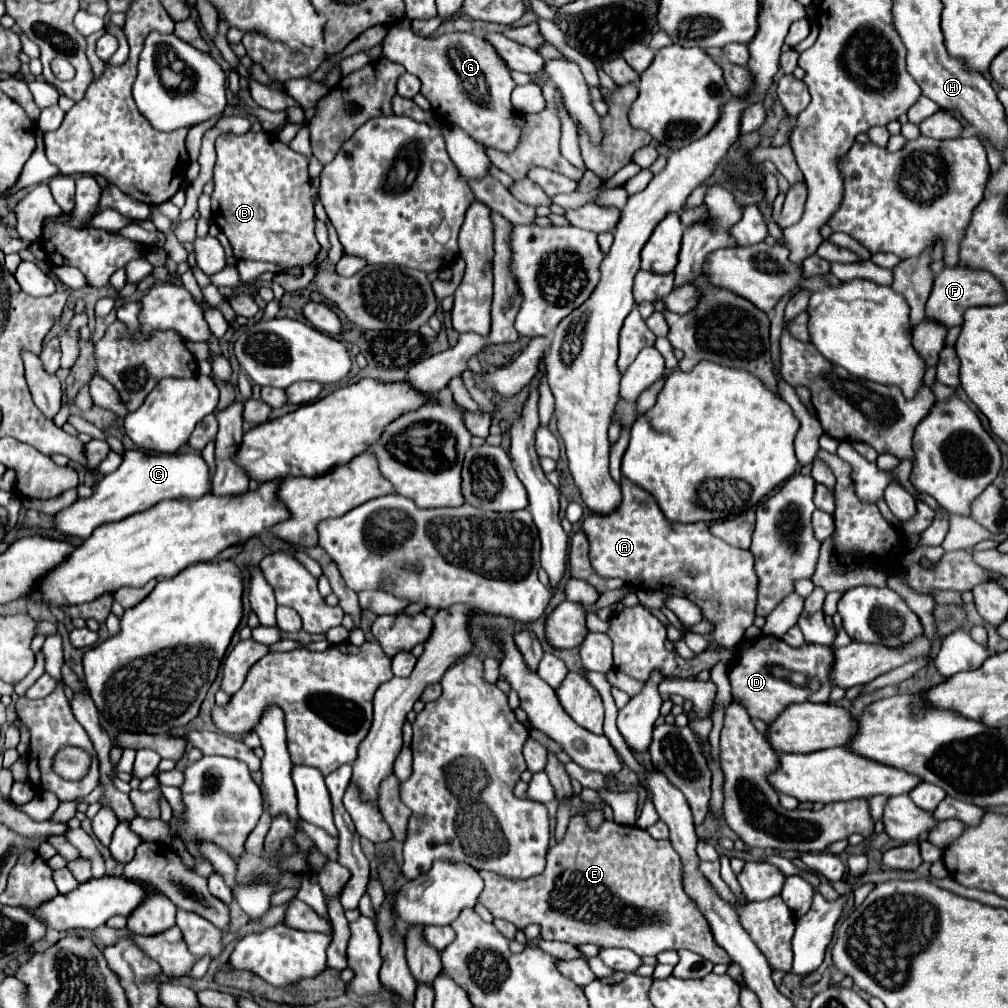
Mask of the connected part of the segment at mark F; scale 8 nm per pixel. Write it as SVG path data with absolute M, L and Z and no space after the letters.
M944 268L934 278L932 294L926 302L926 318L942 324L944 328L952 328L962 324L962 314L972 306L994 306L1006 302L1006 290L1002 284L984 270L964 270L964 268Z

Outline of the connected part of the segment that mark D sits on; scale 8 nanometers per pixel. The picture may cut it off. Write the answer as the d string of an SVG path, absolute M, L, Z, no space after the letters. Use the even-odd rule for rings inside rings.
M760 636L740 654L738 662L728 670L732 696L744 702L750 718L758 718L770 724L790 704L828 702L832 690L832 684L828 680L832 660L834 654L828 646L804 644L802 648L790 648L784 640L776 636ZM780 668L788 672L780 672Z

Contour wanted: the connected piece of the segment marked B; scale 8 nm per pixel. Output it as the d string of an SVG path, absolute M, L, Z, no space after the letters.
M246 132L246 134L222 134L216 140L216 166L214 166L214 192L212 192L212 218L226 234L234 258L238 260L262 260L280 264L286 268L308 266L316 260L320 244L314 236L314 198L316 188L310 184L308 158L282 144L276 134Z

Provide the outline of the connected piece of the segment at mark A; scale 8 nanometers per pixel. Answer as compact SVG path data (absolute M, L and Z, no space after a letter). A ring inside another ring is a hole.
M622 478L622 496L620 510L608 516L590 514L582 522L590 542L590 562L594 570L604 578L620 578L636 588L658 589L696 602L704 620L714 628L710 634L684 634L684 642L694 654L704 652L710 644L722 648L738 646L756 616L758 578L752 554L712 536L704 522L676 524L666 520L656 500L626 478Z

